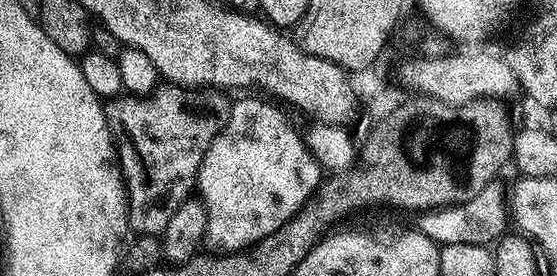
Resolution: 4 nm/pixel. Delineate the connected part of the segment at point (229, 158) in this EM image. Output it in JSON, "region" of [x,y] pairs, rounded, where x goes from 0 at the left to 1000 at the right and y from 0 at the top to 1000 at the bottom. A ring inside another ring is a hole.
{"region":[[[438,344],[431,370],[415,384],[409,413],[408,442],[395,486],[384,504],[384,518],[377,518],[377,533],[370,547],[370,576],[363,576],[363,605],[359,609],[359,638],[355,645],[355,699],[363,717],[364,736],[373,754],[373,855],[372,870],[390,873],[397,888],[393,895],[402,909],[436,909],[447,891],[463,880],[476,866],[478,851],[485,851],[506,826],[510,812],[551,739],[553,725],[564,699],[573,688],[578,659],[578,601],[566,569],[560,565],[560,547],[553,529],[551,507],[539,489],[537,475],[524,457],[524,438],[508,409],[501,377],[490,373],[487,362],[476,359],[467,344]]]}

